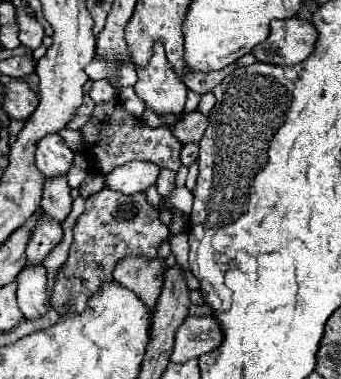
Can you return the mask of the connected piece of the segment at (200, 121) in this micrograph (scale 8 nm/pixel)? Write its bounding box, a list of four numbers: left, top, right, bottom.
[172,109,208,143]

